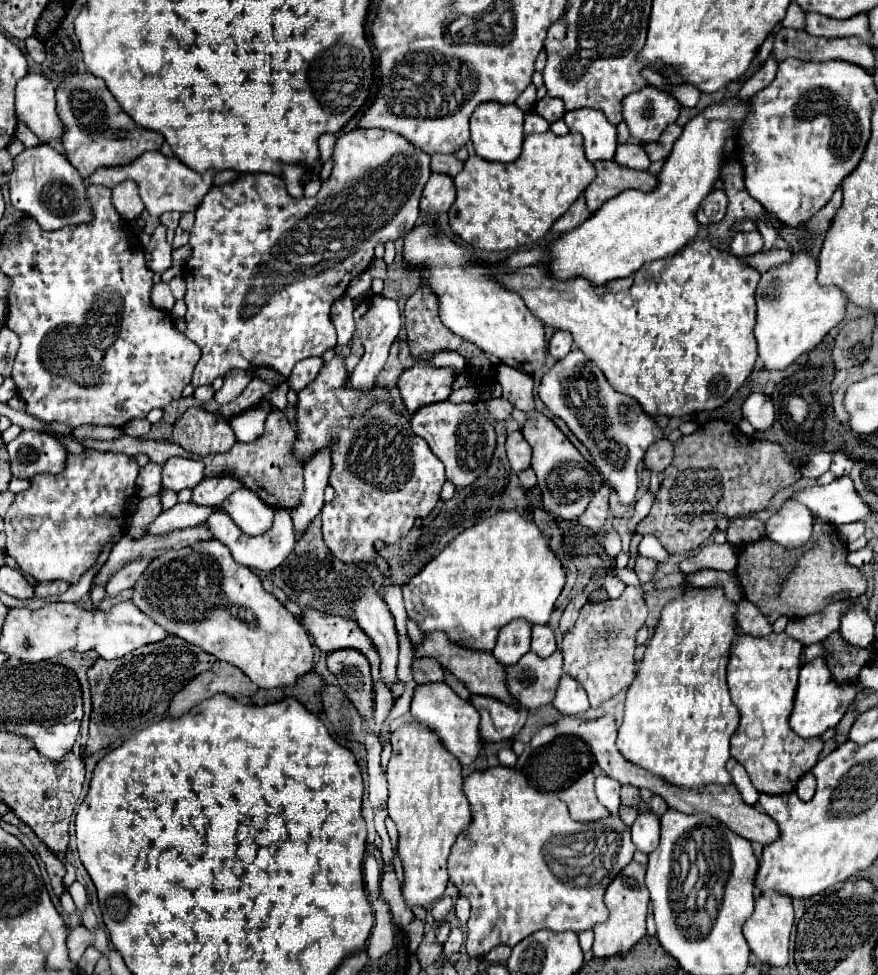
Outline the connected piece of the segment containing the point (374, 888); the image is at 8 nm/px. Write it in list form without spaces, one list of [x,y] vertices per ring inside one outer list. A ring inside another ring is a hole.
[[[369,855],[369,857],[365,859],[363,869],[365,869],[365,883],[367,883],[367,891],[369,891],[373,897],[381,899],[381,889],[379,889],[379,881],[381,881],[381,867],[379,867],[377,859],[375,859],[373,855]]]

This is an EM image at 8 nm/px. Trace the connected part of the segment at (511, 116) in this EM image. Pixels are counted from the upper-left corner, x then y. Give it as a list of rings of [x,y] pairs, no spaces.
[[[481,103],[471,117],[471,141],[475,153],[487,161],[511,163],[521,155],[523,145],[523,111],[517,105],[499,105],[499,103]]]

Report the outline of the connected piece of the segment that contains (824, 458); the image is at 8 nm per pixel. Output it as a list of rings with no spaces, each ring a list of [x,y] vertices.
[[[817,453],[817,455],[813,455],[801,469],[803,477],[817,479],[819,475],[823,475],[831,465],[831,457],[833,457],[833,453]]]

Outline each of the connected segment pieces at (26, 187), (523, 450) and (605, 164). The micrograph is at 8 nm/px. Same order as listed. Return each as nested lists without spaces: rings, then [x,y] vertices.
[[[47,143],[25,149],[13,159],[13,173],[9,179],[11,203],[27,217],[35,219],[43,229],[61,229],[65,225],[87,223],[93,213],[87,201],[87,183],[77,169]]]
[[[521,431],[509,433],[505,447],[507,447],[507,457],[509,457],[509,463],[511,463],[511,469],[515,473],[525,471],[525,469],[531,467],[531,447],[525,441]]]
[[[597,161],[595,169],[597,169],[597,177],[585,189],[587,207],[591,213],[595,213],[605,201],[619,195],[619,191],[637,189],[647,193],[657,185],[657,175],[651,175],[649,171],[619,167],[615,161]]]

